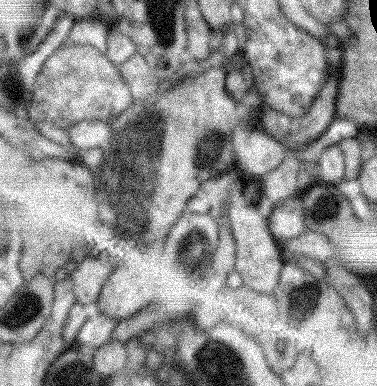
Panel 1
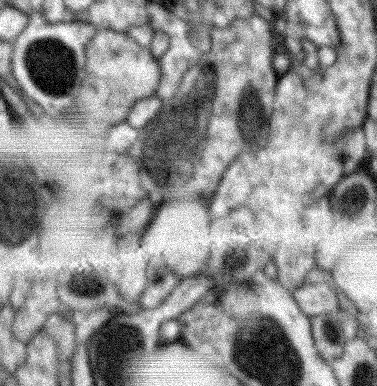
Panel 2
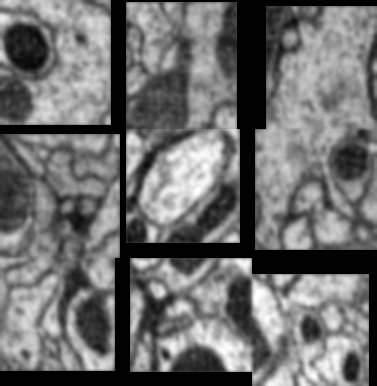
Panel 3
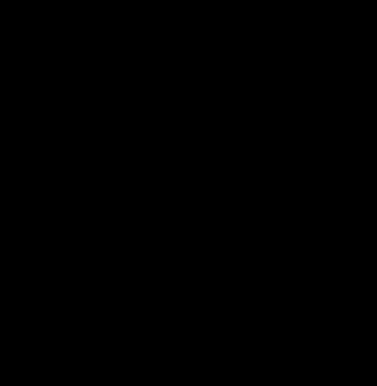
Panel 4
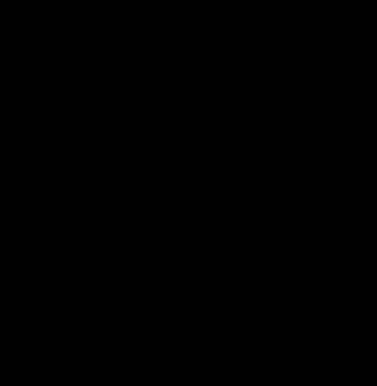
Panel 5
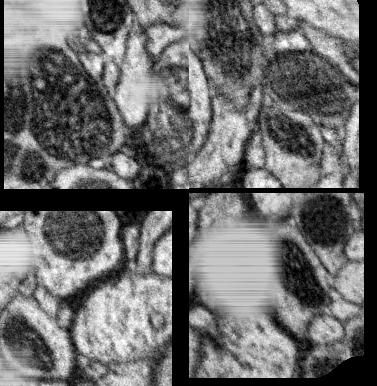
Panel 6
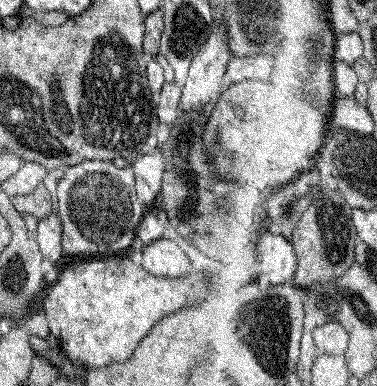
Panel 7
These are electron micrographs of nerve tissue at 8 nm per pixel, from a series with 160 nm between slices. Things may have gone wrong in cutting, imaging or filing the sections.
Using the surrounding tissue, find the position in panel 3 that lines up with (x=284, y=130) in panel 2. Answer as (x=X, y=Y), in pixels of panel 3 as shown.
(x=293, y=102)

